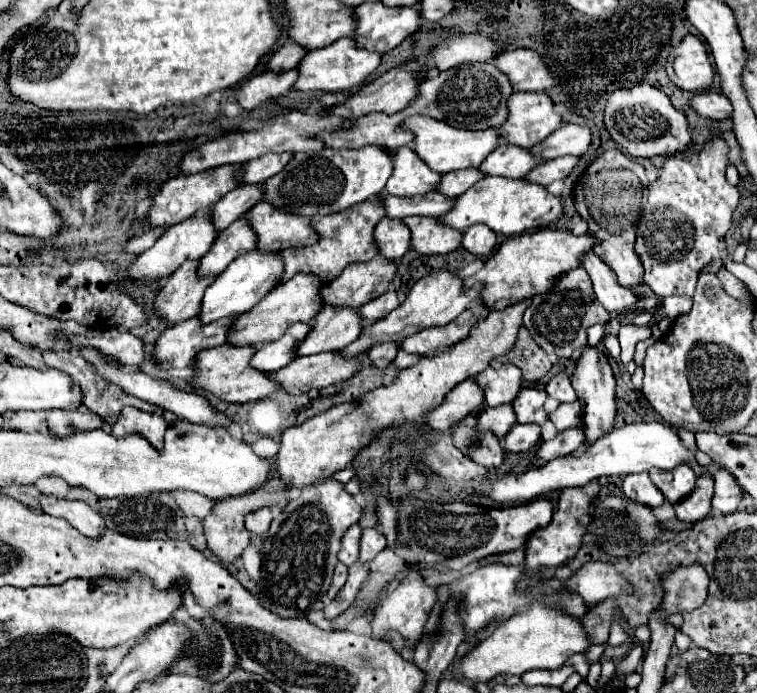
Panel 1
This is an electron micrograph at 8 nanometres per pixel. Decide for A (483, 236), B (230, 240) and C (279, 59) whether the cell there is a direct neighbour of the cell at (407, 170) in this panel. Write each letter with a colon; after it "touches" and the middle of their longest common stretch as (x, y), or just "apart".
A: apart
B: apart
C: apart

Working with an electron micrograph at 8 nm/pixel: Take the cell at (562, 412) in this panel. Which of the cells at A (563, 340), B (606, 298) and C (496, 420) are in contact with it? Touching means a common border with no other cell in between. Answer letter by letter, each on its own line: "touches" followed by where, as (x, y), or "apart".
A: apart
B: apart
C: apart

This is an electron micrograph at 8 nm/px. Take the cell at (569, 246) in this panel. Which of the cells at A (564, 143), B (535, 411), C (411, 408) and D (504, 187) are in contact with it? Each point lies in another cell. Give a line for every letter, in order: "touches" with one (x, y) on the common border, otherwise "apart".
A: apart
B: apart
C: touches (508, 306)
D: touches (530, 231)

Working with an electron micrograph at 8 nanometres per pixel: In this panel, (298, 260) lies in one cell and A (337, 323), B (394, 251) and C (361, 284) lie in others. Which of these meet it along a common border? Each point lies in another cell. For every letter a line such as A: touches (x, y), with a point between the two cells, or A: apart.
A: apart
B: touches (372, 235)
C: touches (347, 266)

